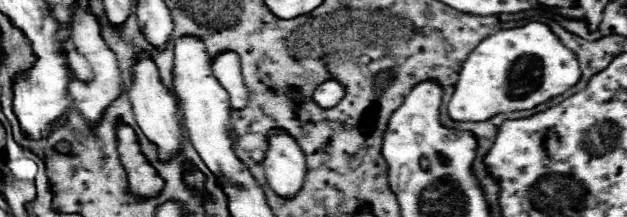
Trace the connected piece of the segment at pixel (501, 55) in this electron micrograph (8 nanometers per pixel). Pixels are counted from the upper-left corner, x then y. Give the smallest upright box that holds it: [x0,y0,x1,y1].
[448,22,580,120]

